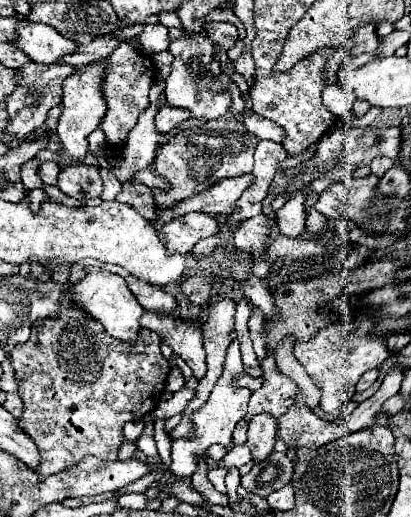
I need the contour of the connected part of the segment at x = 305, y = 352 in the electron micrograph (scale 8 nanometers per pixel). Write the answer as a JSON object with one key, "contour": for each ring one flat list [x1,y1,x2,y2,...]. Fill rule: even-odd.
{"contour":[[363,320,361,328,351,338,347,338,341,334,345,330,345,324,335,322,335,324,327,324,325,328,321,328,311,340,299,342,293,348,297,360,303,364,305,372,311,376,315,386,321,390,319,406,333,418,337,418,341,414,343,404,353,398,359,378,367,370,379,368,389,358,385,340,373,336,371,334,373,328,375,328,375,324,371,320]]}

